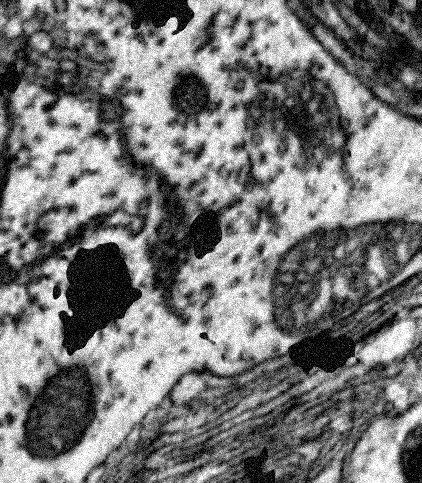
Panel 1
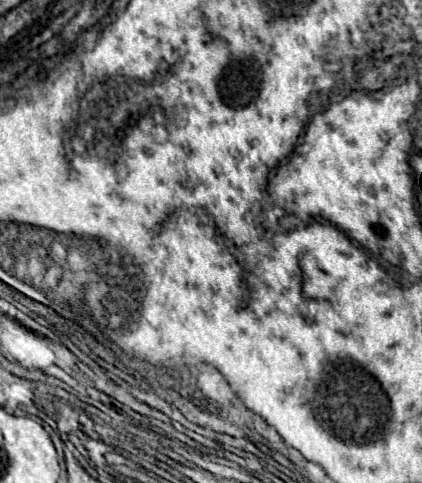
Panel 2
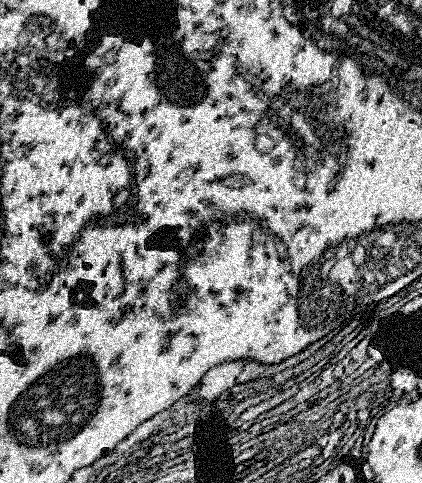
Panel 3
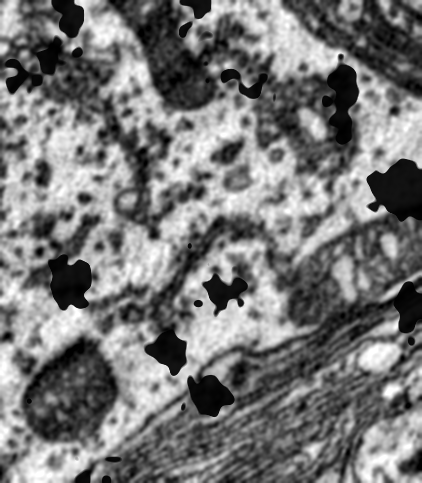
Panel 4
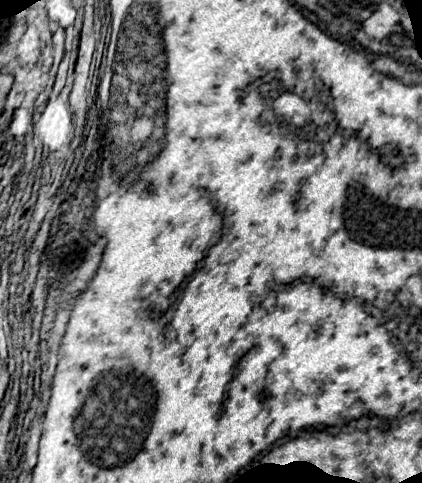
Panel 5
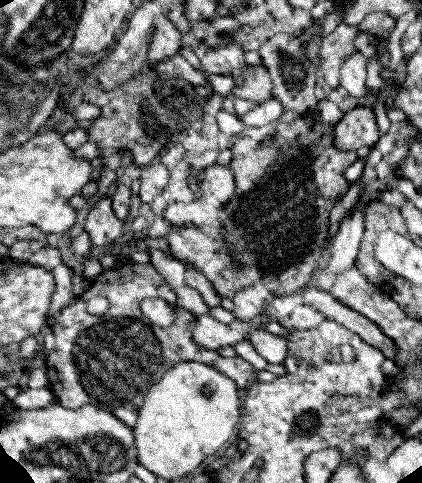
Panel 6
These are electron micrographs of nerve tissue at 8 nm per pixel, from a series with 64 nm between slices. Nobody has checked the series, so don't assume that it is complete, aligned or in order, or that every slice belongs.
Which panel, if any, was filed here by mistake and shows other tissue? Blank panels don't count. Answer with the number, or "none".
6

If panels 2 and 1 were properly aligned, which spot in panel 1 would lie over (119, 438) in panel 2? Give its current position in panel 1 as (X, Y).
(285, 439)

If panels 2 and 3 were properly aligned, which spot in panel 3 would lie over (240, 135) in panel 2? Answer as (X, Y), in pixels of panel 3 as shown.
(169, 130)

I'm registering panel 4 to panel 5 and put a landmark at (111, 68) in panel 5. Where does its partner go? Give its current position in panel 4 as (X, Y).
(405, 276)

